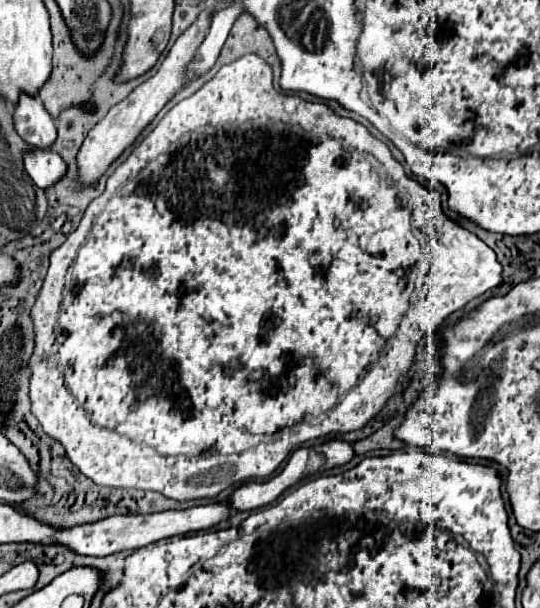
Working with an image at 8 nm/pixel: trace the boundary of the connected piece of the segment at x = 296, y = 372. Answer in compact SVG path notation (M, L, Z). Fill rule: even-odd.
M247 54L247 56L243 56L243 58L239 58L239 60L231 62L231 64L225 64L215 74L215 78L209 80L199 92L195 92L193 96L189 96L189 98L181 100L179 104L175 104L159 120L159 124L153 128L153 132L131 152L131 156L113 172L113 176L107 178L105 192L99 198L95 198L91 202L91 206L85 210L85 216L83 216L79 228L75 232L71 232L69 238L63 242L63 246L59 246L51 254L49 274L45 276L45 284L43 284L35 304L33 304L33 310L31 310L31 322L33 322L33 330L35 330L35 350L33 350L31 358L29 358L29 368L31 368L31 378L29 378L31 412L39 420L39 424L43 426L45 434L55 438L57 442L61 442L61 446L65 448L69 460L87 478L91 478L99 486L133 488L133 490L155 490L155 492L161 492L163 496L173 498L173 500L197 500L197 498L215 498L219 492L223 492L225 488L229 488L229 486L233 486L237 482L249 482L253 478L267 478L267 476L271 476L277 470L277 466L293 452L293 448L299 448L299 446L303 446L309 440L315 440L319 436L327 436L327 434L333 434L333 432L351 432L351 430L363 428L373 416L377 416L387 406L387 402L397 392L405 390L411 384L411 378L407 378L407 374L409 374L409 370L415 364L415 354L417 354L419 346L427 346L429 344L433 332L443 326L447 316L451 316L453 312L461 310L473 298L477 298L477 296L485 294L487 290L499 286L501 274L503 274L503 268L501 268L501 262L497 260L497 254L477 234L469 232L467 228L463 230L463 226L459 226L455 220L445 216L445 212L441 210L440 193L435 190L429 190L427 186L423 186L417 180L411 180L411 178L407 180L407 178L409 176L405 174L403 166L393 158L391 150L383 142L373 138L373 134L363 124L359 124L359 122L355 122L351 118L343 118L343 116L335 114L333 108L329 108L327 104L305 102L303 98L289 96L285 92L275 90L273 88L273 68L261 56Z

